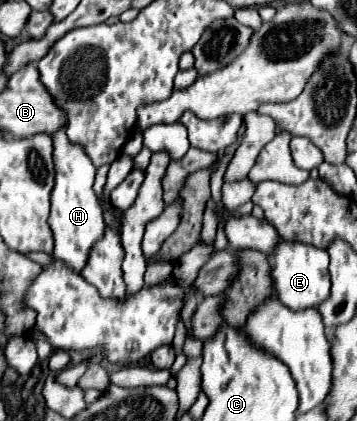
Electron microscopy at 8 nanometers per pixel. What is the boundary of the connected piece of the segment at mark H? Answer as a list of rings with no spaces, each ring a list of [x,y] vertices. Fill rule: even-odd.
[[[65,126],[53,132],[51,138],[53,138],[53,164],[55,164],[55,186],[51,194],[51,214],[49,214],[49,226],[55,234],[53,254],[75,272],[81,272],[91,246],[101,238],[105,230],[103,210],[93,192],[95,166],[93,162],[89,162],[89,156],[85,154],[85,150],[81,150],[81,146],[69,142]]]

